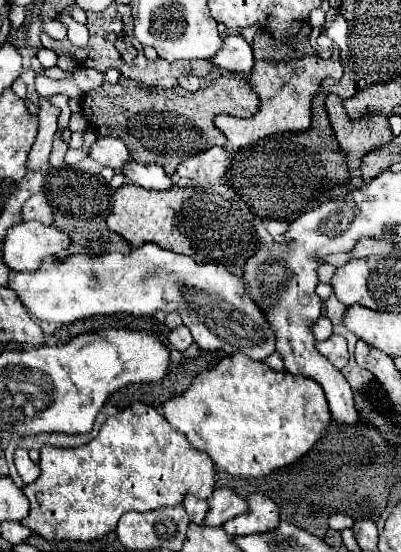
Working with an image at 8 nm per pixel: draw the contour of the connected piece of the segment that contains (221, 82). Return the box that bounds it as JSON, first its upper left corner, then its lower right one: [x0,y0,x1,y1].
[81,75,259,177]

